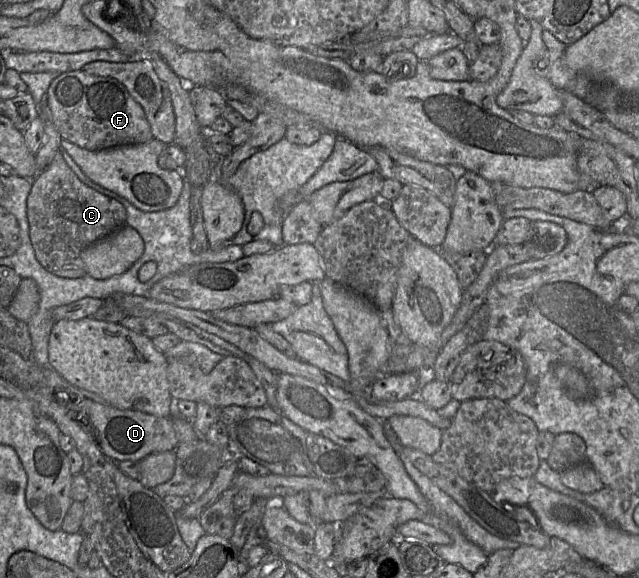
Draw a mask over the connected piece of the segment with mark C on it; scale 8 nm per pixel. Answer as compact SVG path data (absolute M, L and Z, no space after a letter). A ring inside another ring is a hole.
M60 150L49 166L32 179L27 198L29 234L38 262L62 278L87 275L81 260L82 250L126 225L125 207L82 183L67 166Z

